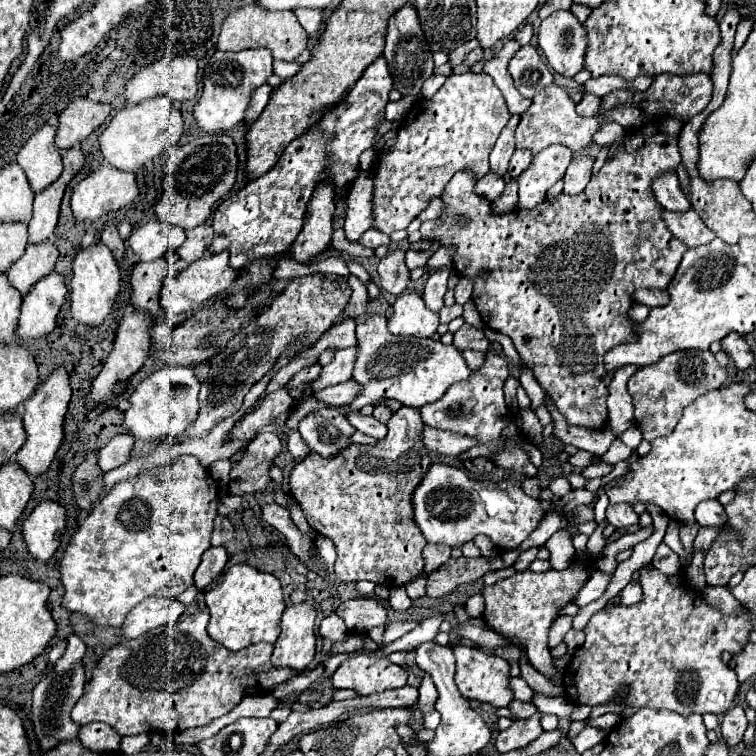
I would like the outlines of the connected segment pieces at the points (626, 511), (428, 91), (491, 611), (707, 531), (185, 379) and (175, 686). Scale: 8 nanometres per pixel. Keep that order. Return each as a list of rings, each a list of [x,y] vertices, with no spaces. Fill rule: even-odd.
[[[611,504],[607,508],[607,522],[615,528],[627,528],[631,524],[637,524],[639,516],[635,514],[631,504]]]
[[[433,74],[424,82],[420,91],[420,97],[425,99],[431,98],[445,83],[446,79],[447,77],[444,75]]]
[[[581,558],[573,560],[569,564],[569,568],[565,568],[565,570],[549,568],[547,572],[541,572],[541,574],[535,574],[529,570],[517,572],[517,574],[509,576],[505,580],[499,580],[493,586],[487,586],[483,590],[483,598],[485,598],[483,620],[497,634],[501,634],[509,640],[521,642],[527,650],[527,658],[529,658],[531,666],[535,670],[543,672],[553,684],[561,684],[561,680],[553,678],[559,670],[553,668],[553,664],[551,664],[547,636],[549,636],[551,624],[559,618],[559,610],[565,604],[575,602],[577,592],[585,586],[589,576],[591,576],[591,564]]]
[[[721,526],[719,528],[701,528],[699,530],[699,534],[697,534],[697,538],[695,538],[695,550],[697,548],[701,548],[701,550],[709,550],[709,546],[711,546],[711,542],[715,540],[715,536],[719,534],[719,530],[721,530]]]
[[[165,366],[135,386],[129,394],[131,408],[125,412],[125,424],[141,442],[159,442],[167,438],[183,438],[183,432],[197,420],[201,382],[193,368]]]
[[[195,612],[175,624],[155,628],[141,638],[125,640],[113,646],[93,670],[91,682],[85,684],[85,692],[75,704],[71,718],[75,724],[85,726],[89,722],[105,722],[115,728],[121,736],[138,735],[141,732],[173,734],[195,726],[205,726],[211,720],[231,712],[245,696],[269,692],[275,684],[295,676],[291,668],[277,670],[271,664],[271,644],[259,642],[255,646],[231,652],[207,634],[209,612]]]

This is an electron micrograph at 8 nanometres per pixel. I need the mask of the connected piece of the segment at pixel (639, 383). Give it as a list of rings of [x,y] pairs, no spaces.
[[[695,350],[695,352],[671,352],[671,356],[663,356],[663,360],[659,360],[659,364],[651,364],[651,368],[641,368],[639,372],[635,372],[627,384],[627,390],[633,398],[633,406],[635,406],[635,426],[641,430],[643,440],[651,442],[655,438],[663,438],[669,436],[673,432],[673,428],[677,426],[677,422],[683,416],[683,408],[689,406],[691,402],[695,402],[699,396],[721,388],[725,382],[725,368],[721,368],[713,354],[709,350]]]

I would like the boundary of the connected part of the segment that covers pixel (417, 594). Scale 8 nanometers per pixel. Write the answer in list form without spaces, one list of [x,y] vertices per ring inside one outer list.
[[[417,578],[405,585],[407,595],[411,599],[421,598],[426,595],[426,581],[424,578]]]

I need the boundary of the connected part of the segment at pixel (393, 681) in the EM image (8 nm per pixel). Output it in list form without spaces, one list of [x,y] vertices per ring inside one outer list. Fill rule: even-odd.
[[[355,656],[345,660],[331,678],[335,688],[353,688],[359,694],[367,696],[373,692],[385,692],[405,686],[407,670],[393,664],[389,658]]]

